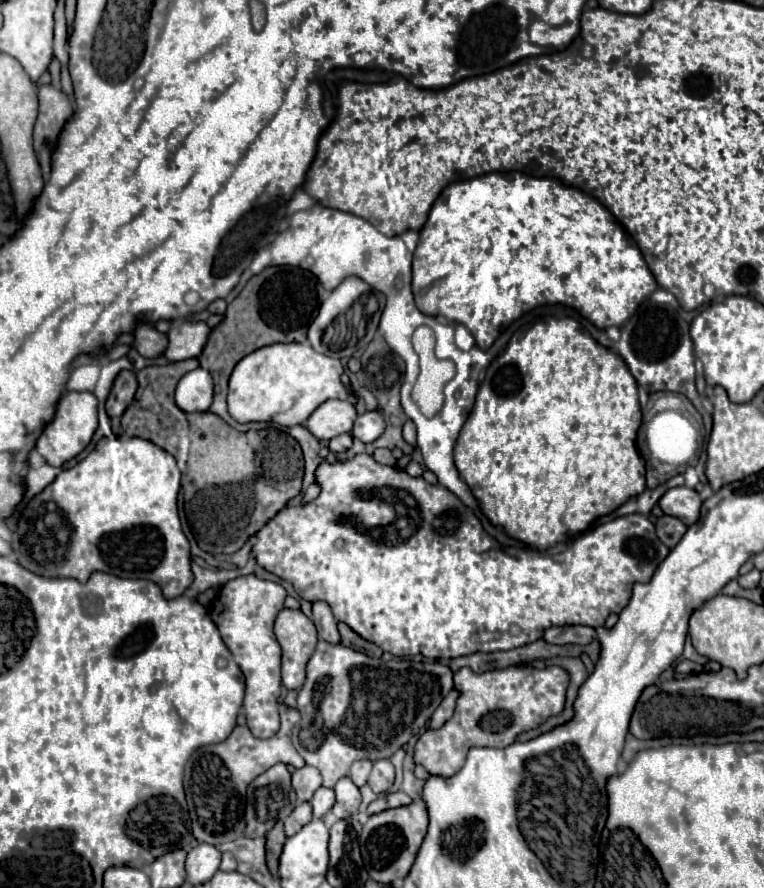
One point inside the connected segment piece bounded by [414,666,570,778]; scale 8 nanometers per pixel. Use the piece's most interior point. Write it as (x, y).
(494, 707)

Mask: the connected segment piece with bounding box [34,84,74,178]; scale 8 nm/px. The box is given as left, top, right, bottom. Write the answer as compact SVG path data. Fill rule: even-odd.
M52 84L38 86L38 98L40 98L40 110L34 126L34 152L42 166L44 178L48 178L52 148L56 148L56 138L66 120L72 118L74 110L68 96Z

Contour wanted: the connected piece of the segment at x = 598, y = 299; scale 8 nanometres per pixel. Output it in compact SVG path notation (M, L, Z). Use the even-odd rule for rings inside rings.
M492 172L492 174L478 176L478 178L454 182L454 184L450 184L450 186L446 186L442 190L442 194L434 202L430 214L428 214L426 224L420 230L418 246L416 246L413 254L412 292L415 304L420 312L424 312L428 316L436 316L438 314L438 316L446 318L448 322L464 324L470 330L470 334L474 336L476 346L480 346L482 350L490 348L492 342L500 336L500 332L504 328L508 328L514 320L518 320L524 312L530 312L532 308L542 306L542 304L566 304L566 306L572 306L582 316L586 316L590 322L594 322L598 328L622 326L632 316L632 310L636 310L636 306L640 306L640 302L644 302L644 298L648 298L658 288L658 284L656 284L652 272L648 270L638 246L632 242L632 238L624 230L616 228L616 222L614 222L610 210L606 206L602 206L596 198L586 194L584 190L574 188L574 186L564 186L564 182L560 182L556 178L532 178L532 176L526 176L522 172L514 172L512 176L506 176L506 174L500 174L500 172L496 172L496 174Z

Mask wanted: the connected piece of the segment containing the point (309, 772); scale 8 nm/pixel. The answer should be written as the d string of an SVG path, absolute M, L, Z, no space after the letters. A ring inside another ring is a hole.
M304 766L292 772L292 786L296 790L298 802L308 802L312 794L322 786L322 776L314 766Z

